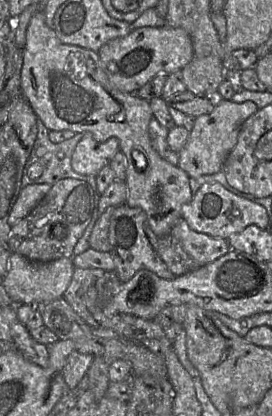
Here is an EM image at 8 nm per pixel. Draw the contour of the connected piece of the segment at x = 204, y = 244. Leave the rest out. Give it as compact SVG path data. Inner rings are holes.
M182 218L157 243L159 257L176 277L205 266L230 250L227 240L196 232Z

